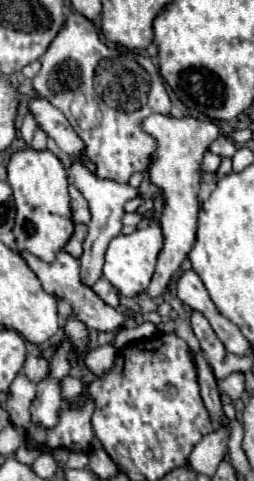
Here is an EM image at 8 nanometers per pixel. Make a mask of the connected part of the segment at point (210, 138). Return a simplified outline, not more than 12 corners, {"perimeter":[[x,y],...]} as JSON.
{"perimeter":[[154,113],[148,179],[164,245],[146,293],[162,295],[196,243],[202,157],[214,121]]}

